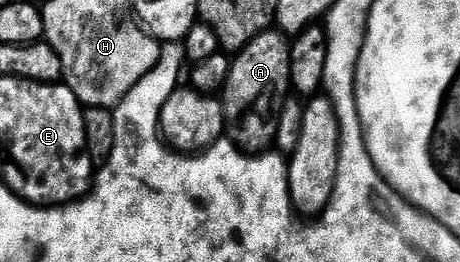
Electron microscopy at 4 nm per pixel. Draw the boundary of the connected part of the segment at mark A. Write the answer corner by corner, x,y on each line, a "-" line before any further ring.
270,29
256,35
246,47
232,56
229,76
220,92
225,111
225,135
246,153
261,153
274,146
281,106
291,91
289,82
290,40
280,30

